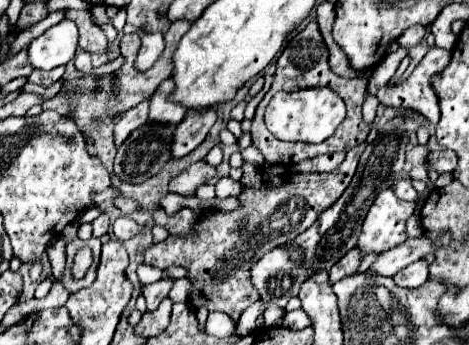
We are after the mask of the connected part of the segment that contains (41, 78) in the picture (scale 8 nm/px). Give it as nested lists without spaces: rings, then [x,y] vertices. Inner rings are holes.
[[[57,67],[57,69],[53,69],[53,71],[37,71],[37,69],[35,69],[35,71],[27,77],[27,81],[29,81],[29,83],[43,85],[43,87],[49,87],[49,85],[53,85],[57,79],[61,79],[63,71],[65,71],[65,67]]]

